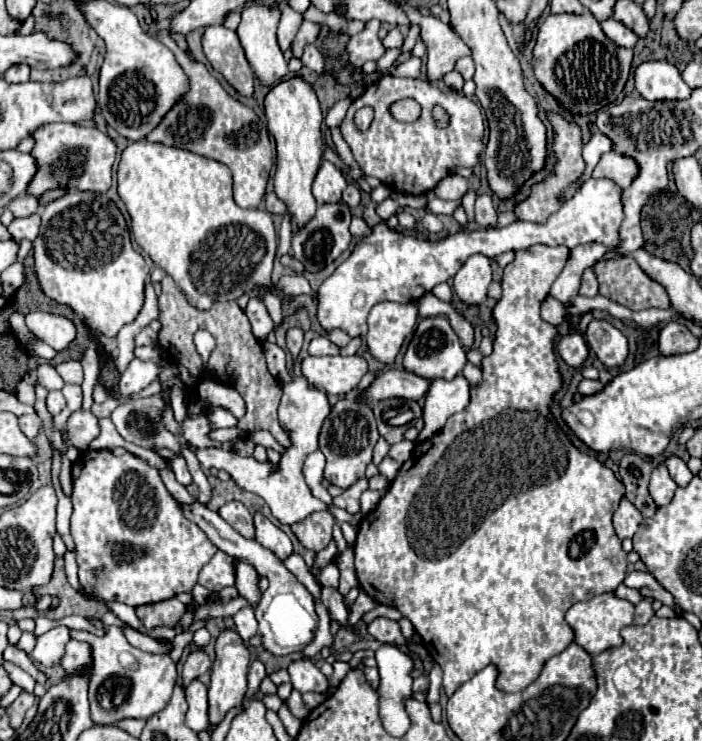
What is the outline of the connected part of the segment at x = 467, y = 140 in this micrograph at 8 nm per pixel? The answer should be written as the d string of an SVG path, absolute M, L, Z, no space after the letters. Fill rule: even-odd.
M381 77L377 83L369 85L365 93L355 99L347 111L347 117L341 125L341 135L351 147L351 153L365 175L377 177L383 185L407 193L423 195L433 191L437 183L455 173L459 167L475 167L483 151L483 115L475 101L467 101L465 95L459 95L453 89L441 89L437 83L427 79L401 79L401 77ZM411 97L421 105L421 117L413 123L395 121L389 113L389 105L397 99ZM371 105L375 109L375 119L367 131L355 127L353 115L357 109ZM441 105L449 115L447 127L437 127L433 119L433 107Z

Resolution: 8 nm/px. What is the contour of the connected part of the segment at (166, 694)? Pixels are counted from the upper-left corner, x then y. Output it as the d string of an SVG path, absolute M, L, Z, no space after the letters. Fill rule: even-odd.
M107 627L103 637L87 631L71 630L72 639L84 641L93 647L93 675L89 679L89 703L93 723L113 723L125 717L147 719L165 709L177 681L177 669L169 655L145 653L129 645L121 627Z

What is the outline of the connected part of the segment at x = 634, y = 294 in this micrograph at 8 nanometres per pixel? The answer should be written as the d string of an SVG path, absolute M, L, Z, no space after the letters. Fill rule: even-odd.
M633 257L611 259L595 265L599 277L599 293L611 301L619 301L633 311L661 307L667 309L667 291L655 283Z

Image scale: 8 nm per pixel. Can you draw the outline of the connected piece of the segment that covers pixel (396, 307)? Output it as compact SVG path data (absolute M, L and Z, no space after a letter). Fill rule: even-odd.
M383 301L371 309L367 319L369 333L365 339L373 357L377 357L383 363L395 361L405 337L415 329L419 317L417 307L419 301L411 303Z

